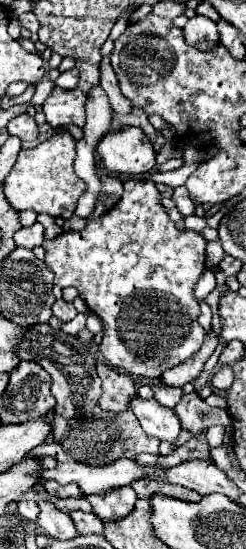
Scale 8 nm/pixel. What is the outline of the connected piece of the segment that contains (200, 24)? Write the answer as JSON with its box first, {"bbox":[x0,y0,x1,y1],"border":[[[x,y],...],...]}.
{"bbox":[183,16,219,52],"border":[[[205,16],[189,18],[187,26],[183,28],[185,40],[203,52],[209,52],[209,48],[215,48],[219,44],[219,30],[217,24]]]}

